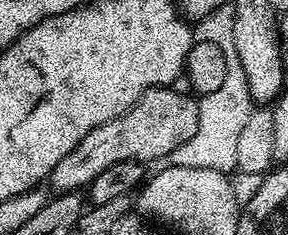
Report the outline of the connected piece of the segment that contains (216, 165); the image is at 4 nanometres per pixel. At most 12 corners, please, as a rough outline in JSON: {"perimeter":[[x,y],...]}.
{"perimeter":[[230,21],[200,35],[223,50],[223,86],[200,97],[199,126],[171,150],[171,168],[236,169],[239,134],[255,101]]}

